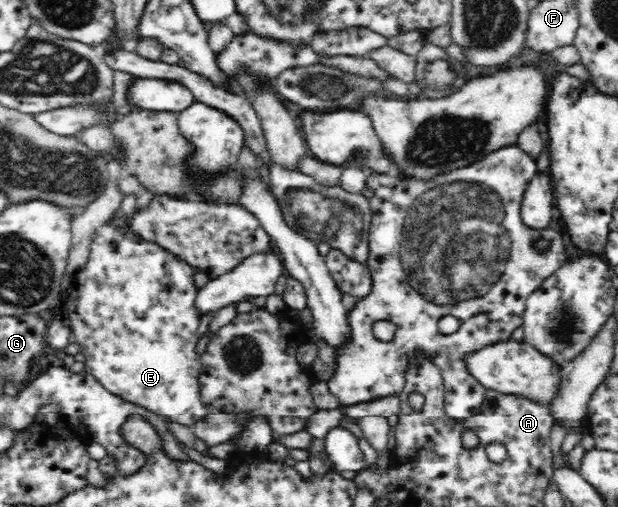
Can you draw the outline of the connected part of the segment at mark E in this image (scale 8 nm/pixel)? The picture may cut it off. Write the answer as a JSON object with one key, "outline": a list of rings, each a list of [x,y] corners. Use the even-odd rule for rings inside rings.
{"outline":[[[106,224],[92,238],[88,261],[74,274],[71,288],[71,290],[77,292],[76,301],[78,301],[78,306],[76,306],[76,314],[80,318],[80,322],[72,324],[72,330],[74,330],[77,343],[81,346],[81,352],[86,358],[85,370],[112,393],[122,395],[122,398],[130,399],[132,402],[140,403],[140,405],[156,413],[166,414],[172,421],[188,426],[201,421],[202,417],[206,416],[212,409],[208,401],[202,399],[200,386],[203,359],[202,354],[198,352],[198,341],[200,339],[198,328],[200,328],[202,315],[196,304],[198,290],[195,288],[193,280],[191,280],[192,275],[192,266],[168,254],[163,248],[160,248],[153,242],[140,240],[131,234],[126,234],[125,229],[115,228]]]}

